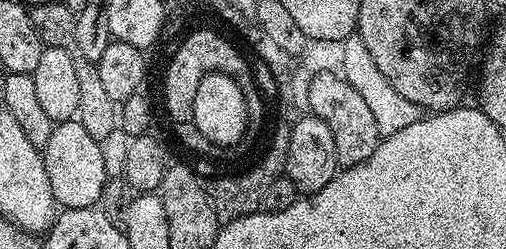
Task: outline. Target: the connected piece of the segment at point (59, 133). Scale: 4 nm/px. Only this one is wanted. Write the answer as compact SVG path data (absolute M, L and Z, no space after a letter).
M77 119L61 121L49 135L49 143L41 150L45 163L45 175L49 175L49 187L56 202L63 209L90 209L98 206L101 191L108 181L102 144Z

